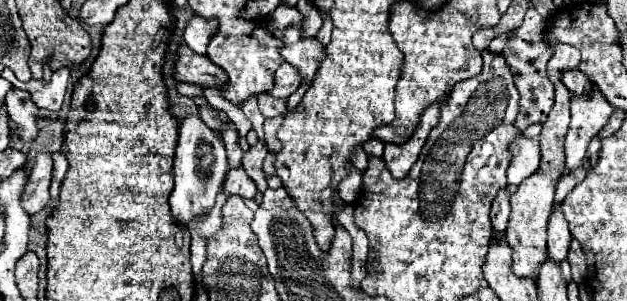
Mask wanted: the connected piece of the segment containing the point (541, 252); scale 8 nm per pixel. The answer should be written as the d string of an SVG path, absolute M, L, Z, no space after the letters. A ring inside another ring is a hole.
M555 44L553 56L549 60L549 80L555 84L555 106L551 108L547 120L543 122L543 130L539 136L541 142L541 168L527 180L523 180L517 192L511 196L511 216L507 226L507 242L513 248L513 274L519 278L537 280L539 268L547 258L547 222L551 216L551 204L555 196L555 186L565 170L563 156L563 138L569 128L569 90L561 84L561 68L577 68L581 62L581 54L577 48L569 44Z

